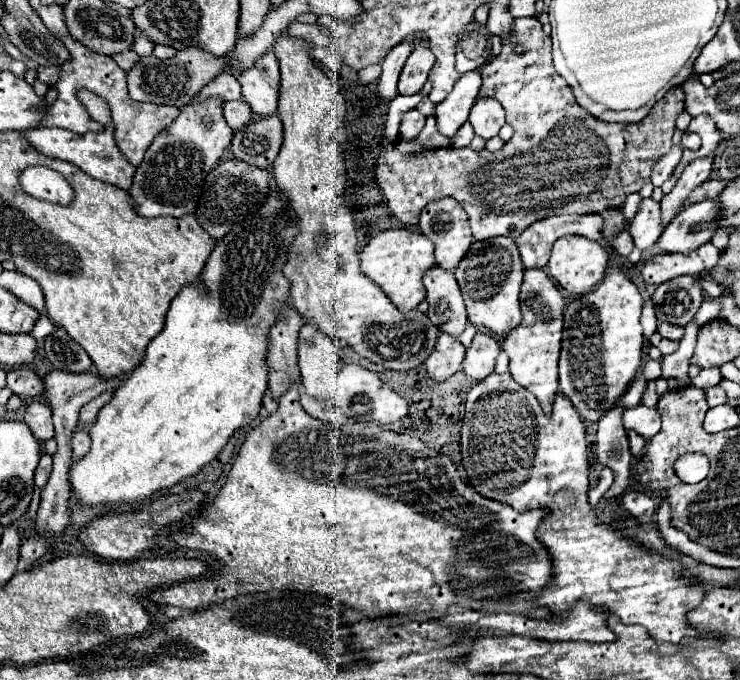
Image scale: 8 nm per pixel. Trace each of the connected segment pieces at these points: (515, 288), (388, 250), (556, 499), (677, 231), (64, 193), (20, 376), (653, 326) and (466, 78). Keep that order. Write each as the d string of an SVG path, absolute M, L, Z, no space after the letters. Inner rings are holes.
M497 236L471 246L471 252L459 262L455 278L465 298L469 322L475 326L485 326L495 336L509 334L521 324L519 308L519 288L523 282L523 262L519 260L519 250L511 238Z
M409 228L380 231L363 248L360 261L363 274L371 278L401 312L409 312L417 308L421 300L425 300L425 288L421 278L435 264L435 258L433 244L423 234L415 234Z
M509 372L491 374L471 388L465 402L465 418L461 426L461 458L469 486L485 498L499 500L511 508L525 512L531 508L547 508L547 516L537 528L537 540L549 550L553 572L551 580L537 596L537 604L547 608L553 616L563 618L555 622L555 640L587 640L613 642L615 634L607 628L607 612L621 618L623 624L641 624L649 630L653 640L667 640L679 644L685 636L699 632L685 618L705 598L699 578L691 576L685 566L663 554L651 552L637 540L621 534L613 526L605 526L587 502L589 488L589 454L585 440L585 426L581 416L571 408L571 402L559 394L555 398L553 414L547 416L531 392L519 388Z
M705 200L703 204L693 204L687 206L685 210L681 210L667 226L663 236L659 238L657 246L661 248L661 252L665 254L687 254L693 252L695 248L707 244L713 236L713 232L719 226L719 218L717 218L717 200Z
M45 166L27 168L21 174L21 186L27 194L55 204L69 204L73 196L71 186L63 180L63 176L59 176L59 172Z
M25 368L11 370L7 374L7 386L13 390L13 394L25 398L35 398L43 394L43 380L35 372Z
M647 302L647 304L643 306L641 324L643 324L643 334L645 334L645 338L651 338L651 334L657 330L657 318L655 318L653 302Z
M467 72L463 74L453 92L435 108L435 118L437 118L437 130L443 136L453 136L465 122L471 112L471 106L475 104L475 98L481 88L481 76L479 72Z

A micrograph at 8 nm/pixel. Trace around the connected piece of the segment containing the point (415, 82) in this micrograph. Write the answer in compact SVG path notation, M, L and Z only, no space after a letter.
M417 44L415 52L411 52L407 64L403 66L399 88L397 88L399 94L417 94L427 82L427 76L433 64L435 64L433 52L425 44Z

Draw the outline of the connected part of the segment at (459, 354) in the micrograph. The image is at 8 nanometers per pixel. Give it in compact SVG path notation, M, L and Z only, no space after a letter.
M441 334L435 346L435 352L425 362L429 378L435 382L445 382L449 376L453 376L457 370L461 370L461 362L465 356L465 346L447 334Z

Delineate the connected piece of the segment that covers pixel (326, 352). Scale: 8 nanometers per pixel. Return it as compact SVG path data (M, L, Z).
M305 324L299 332L299 368L305 392L313 398L323 398L327 378L337 374L337 364L335 342L315 326Z

